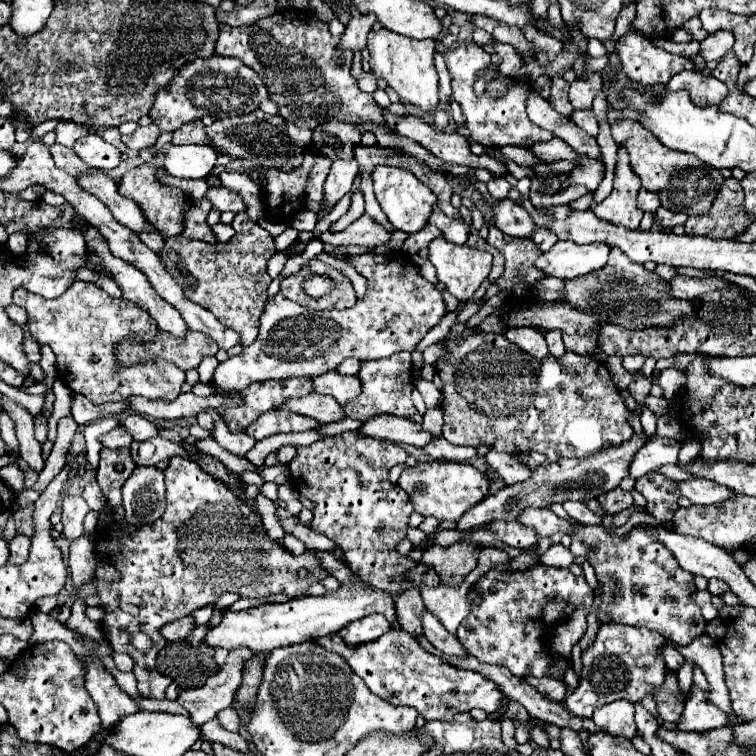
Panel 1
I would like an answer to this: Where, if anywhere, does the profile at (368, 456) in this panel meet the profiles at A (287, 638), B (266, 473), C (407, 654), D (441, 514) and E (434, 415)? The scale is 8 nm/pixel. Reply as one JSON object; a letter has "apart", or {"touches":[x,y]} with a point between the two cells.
{"A":{"touches":[385,591]},"B":{"touches":[289,472]},"C":{"touches":[404,630]},"D":{"touches":[407,495]},"E":"apart"}

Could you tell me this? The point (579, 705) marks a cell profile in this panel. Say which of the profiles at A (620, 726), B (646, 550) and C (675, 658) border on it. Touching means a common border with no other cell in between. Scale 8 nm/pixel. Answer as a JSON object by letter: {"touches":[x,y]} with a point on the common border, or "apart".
{"A":{"touches":[609,702]},"B":{"touches":[637,626]},"C":{"touches":[661,655]}}

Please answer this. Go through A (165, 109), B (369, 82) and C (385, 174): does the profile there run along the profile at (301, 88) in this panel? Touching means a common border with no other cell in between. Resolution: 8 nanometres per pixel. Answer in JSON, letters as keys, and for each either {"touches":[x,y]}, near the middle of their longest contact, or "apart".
{"A":{"touches":[249,67]},"B":{"touches":[360,89]},"C":"apart"}

